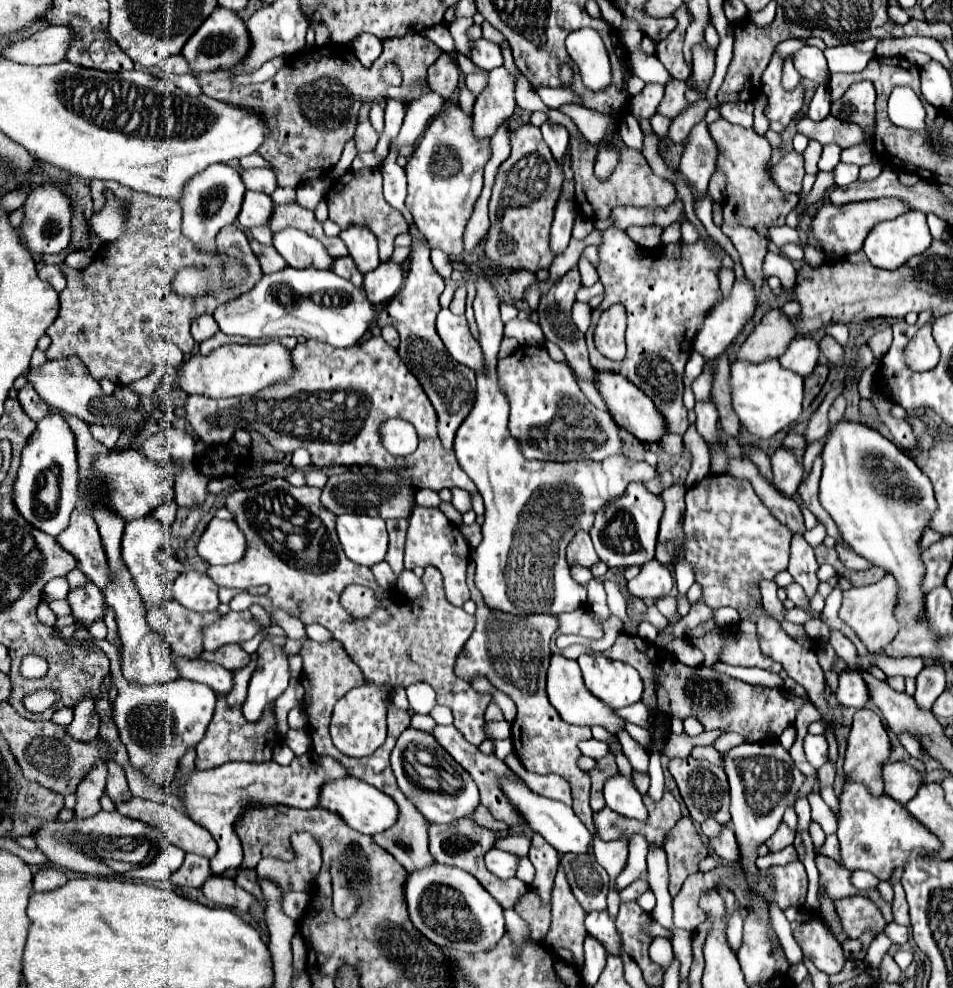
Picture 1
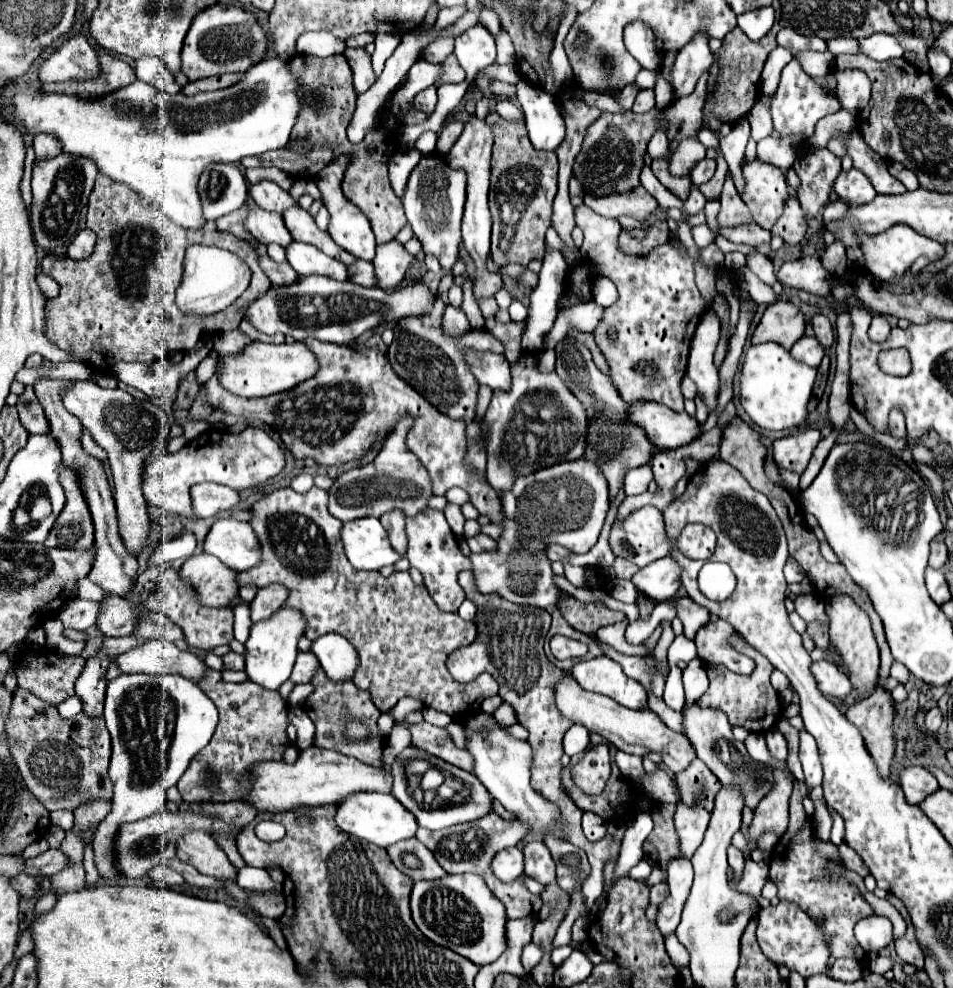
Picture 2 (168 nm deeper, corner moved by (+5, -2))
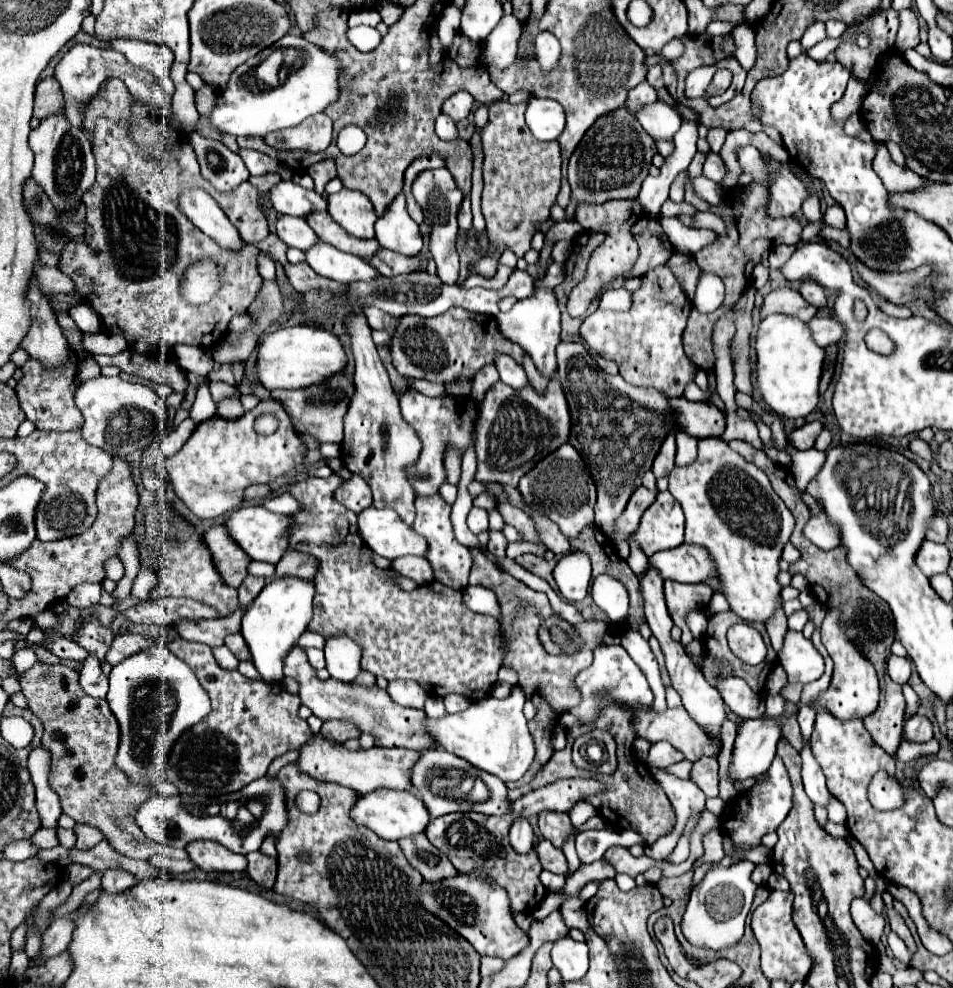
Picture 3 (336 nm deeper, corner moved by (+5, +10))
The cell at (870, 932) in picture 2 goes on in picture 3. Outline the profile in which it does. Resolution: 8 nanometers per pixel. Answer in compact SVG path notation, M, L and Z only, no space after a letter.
M855 899L851 903L851 917L869 943L879 943L885 927L885 917L881 913L875 913L865 899Z

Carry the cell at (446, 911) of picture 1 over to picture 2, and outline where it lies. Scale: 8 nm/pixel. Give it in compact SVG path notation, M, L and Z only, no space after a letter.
M445 875L435 881L415 881L411 891L411 917L419 931L475 965L493 963L505 951L505 907L487 889L479 875Z

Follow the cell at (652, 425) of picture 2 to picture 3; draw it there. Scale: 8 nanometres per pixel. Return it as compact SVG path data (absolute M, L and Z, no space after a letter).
M685 397L671 399L671 407L677 413L677 425L681 431L703 439L703 437L721 437L725 431L723 413L715 405L705 401L687 401Z

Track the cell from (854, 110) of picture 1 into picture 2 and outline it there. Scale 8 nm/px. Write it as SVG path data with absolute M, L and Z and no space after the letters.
M849 69L849 71L835 71L837 77L837 99L841 109L857 115L867 107L871 99L871 81L863 71Z

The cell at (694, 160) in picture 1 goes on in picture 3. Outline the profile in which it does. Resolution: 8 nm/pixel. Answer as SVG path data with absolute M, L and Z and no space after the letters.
M709 153L705 165L703 165L703 175L715 183L721 183L725 177L725 163L719 153Z

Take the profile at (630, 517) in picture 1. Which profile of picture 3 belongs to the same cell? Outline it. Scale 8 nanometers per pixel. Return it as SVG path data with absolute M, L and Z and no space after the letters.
M669 491L659 493L655 503L645 511L635 537L647 557L683 543L683 511Z

